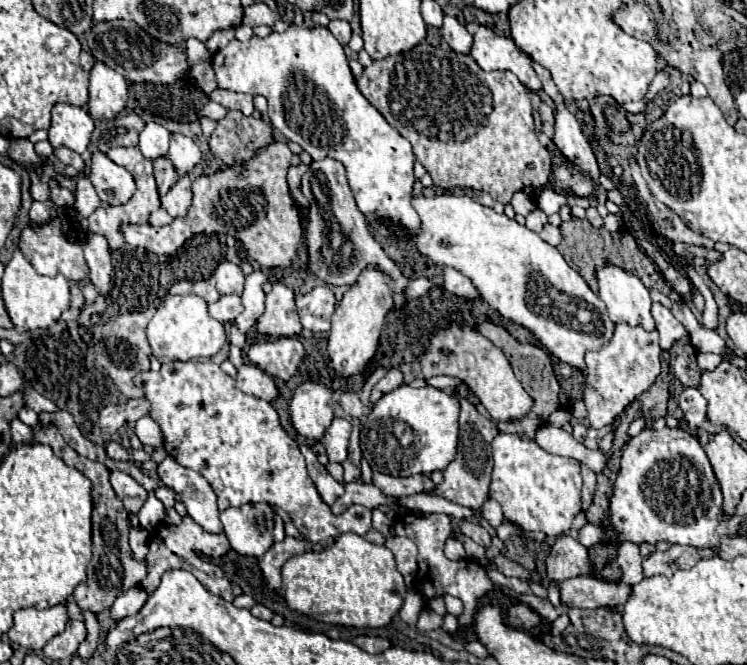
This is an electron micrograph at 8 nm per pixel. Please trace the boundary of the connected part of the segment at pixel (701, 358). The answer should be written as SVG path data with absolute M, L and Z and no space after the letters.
M698 352L698 366L702 370L714 370L718 364L722 362L722 358L718 354L704 354L704 352Z

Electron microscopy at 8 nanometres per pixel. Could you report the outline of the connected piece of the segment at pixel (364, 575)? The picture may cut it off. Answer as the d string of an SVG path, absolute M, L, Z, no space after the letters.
M342 534L324 552L304 552L282 568L282 590L288 606L318 622L352 628L382 628L400 612L408 594L394 556L386 546L376 546L358 534Z

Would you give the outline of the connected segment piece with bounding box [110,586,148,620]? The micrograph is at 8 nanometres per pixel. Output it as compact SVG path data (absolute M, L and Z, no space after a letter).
M134 586L134 588L130 588L128 592L122 592L122 594L116 598L116 602L112 604L112 610L110 610L112 618L114 618L114 620L120 620L120 618L124 618L124 616L136 614L136 612L144 606L146 598L148 598L148 594L146 594L144 590L140 590L140 586Z

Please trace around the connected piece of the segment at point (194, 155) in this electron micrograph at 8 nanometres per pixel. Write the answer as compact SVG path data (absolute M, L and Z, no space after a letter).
M172 134L168 158L176 166L178 174L190 174L192 168L200 162L200 150L192 138L184 134Z

